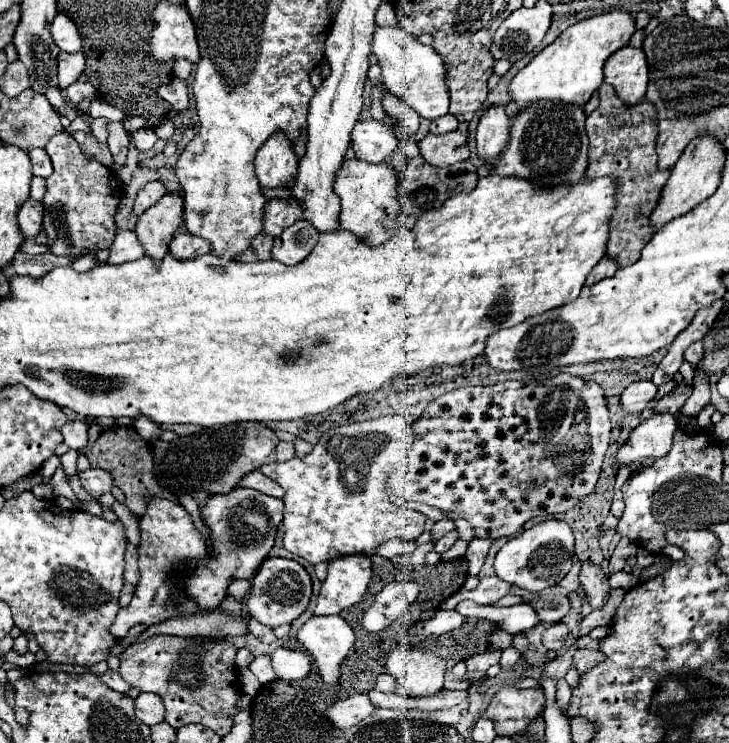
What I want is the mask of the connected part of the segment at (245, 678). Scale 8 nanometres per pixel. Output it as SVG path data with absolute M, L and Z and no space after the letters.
M248 667L240 669L240 685L242 685L242 691L246 695L250 695L250 697L254 697L258 693L258 689L260 689L260 681L252 675L252 671Z

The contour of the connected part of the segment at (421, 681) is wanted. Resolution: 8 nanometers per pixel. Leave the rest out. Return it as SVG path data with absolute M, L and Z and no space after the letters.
M400 643L386 659L386 671L396 679L396 693L404 697L438 693L442 689L446 667L446 659L410 643Z

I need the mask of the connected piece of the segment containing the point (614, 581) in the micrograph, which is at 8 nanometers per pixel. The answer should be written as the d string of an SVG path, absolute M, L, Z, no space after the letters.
M620 571L620 573L614 573L614 575L610 575L610 585L616 589L616 587L622 587L622 589L630 589L630 587L634 587L636 585L636 577L632 575L632 573L624 573L624 571Z

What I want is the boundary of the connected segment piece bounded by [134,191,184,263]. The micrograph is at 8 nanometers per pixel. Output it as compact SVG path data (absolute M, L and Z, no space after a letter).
M172 191L158 199L158 203L148 207L148 211L138 217L134 231L144 245L146 255L150 255L154 263L160 263L160 259L168 253L172 235L182 223L182 213L184 199L178 191Z

